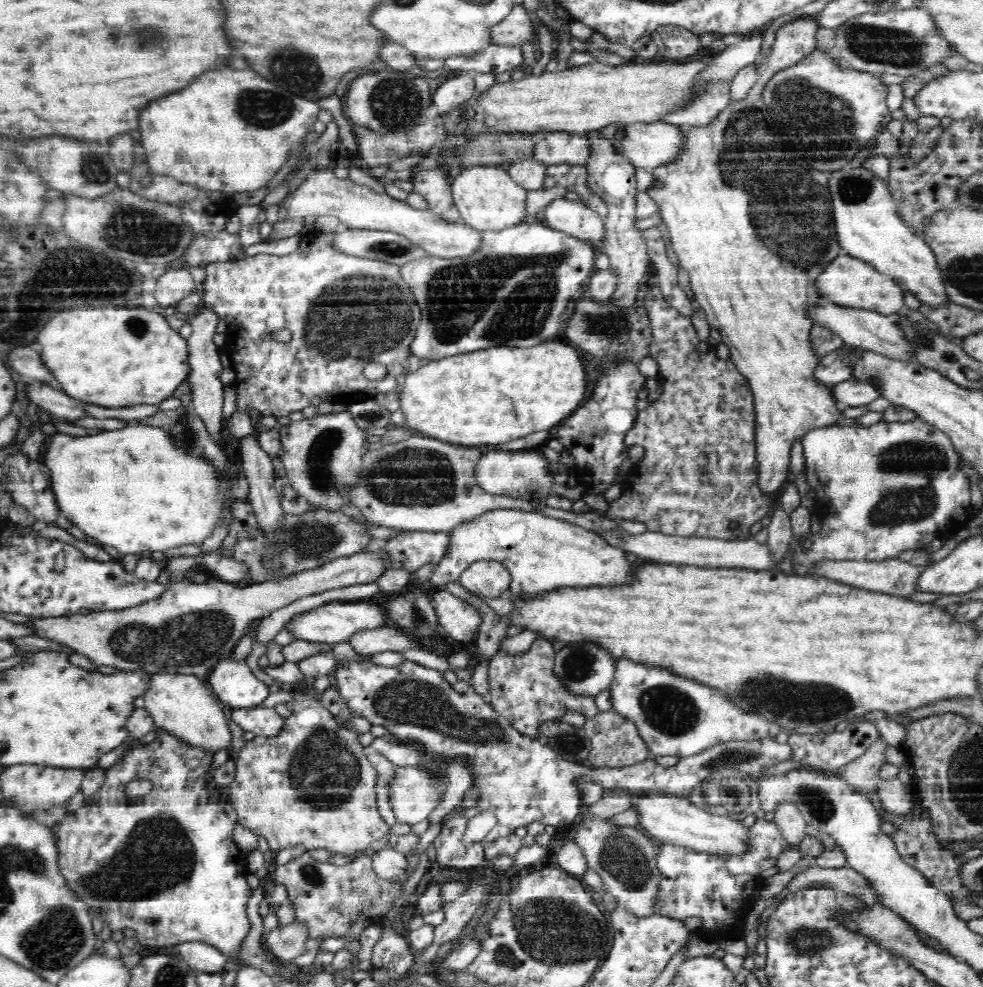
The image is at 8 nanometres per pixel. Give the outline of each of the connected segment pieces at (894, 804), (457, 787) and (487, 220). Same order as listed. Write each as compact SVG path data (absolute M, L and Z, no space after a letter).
M897 776L882 779L876 792L881 798L882 811L905 814L911 810L910 794L912 791L910 785L901 782Z
M462 760L453 762L444 777L446 784L444 784L444 790L442 790L436 806L428 816L429 826L440 825L443 818L463 802L465 792L470 789L470 775Z
M484 164L462 167L450 175L450 186L455 206L464 223L476 231L490 231L518 225L528 220L525 212L527 191L501 165Z

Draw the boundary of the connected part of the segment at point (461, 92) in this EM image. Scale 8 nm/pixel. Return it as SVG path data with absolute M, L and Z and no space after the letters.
M456 71L446 76L446 79L433 94L433 102L436 104L439 114L446 112L448 108L460 104L462 100L468 100L474 92L474 80L468 76L468 72Z

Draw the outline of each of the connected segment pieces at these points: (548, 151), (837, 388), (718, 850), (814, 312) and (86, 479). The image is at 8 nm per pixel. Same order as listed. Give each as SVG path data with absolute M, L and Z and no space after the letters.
M540 131L532 135L534 146L530 157L544 166L556 164L586 164L588 143L584 134Z
M854 378L835 384L831 393L838 410L846 410L846 408L853 406L864 406L880 397L880 393L874 385Z
M636 790L627 795L628 808L638 818L638 828L655 842L672 843L693 848L698 852L714 854L738 854L746 846L747 828L726 816L706 812L684 794L674 794L667 790Z
M821 296L818 300L808 302L804 306L804 315L810 319L813 325L827 328L828 331L838 336L844 342L844 346L870 349L874 352L886 353L886 356L893 356L900 360L909 360L906 355L909 346L907 346L902 332L892 322L891 316L884 316L875 310L836 304Z
M125 424L121 429L105 430L100 434L92 436L70 436L65 433L54 433L54 436L47 437L42 446L40 460L49 472L52 495L56 501L56 508L60 518L68 520L71 526L80 528L86 536L94 538L101 545L117 548L121 555L127 554L148 554L154 551L164 551L167 548L182 546L184 544L200 544L208 537L219 520L220 511L223 508L222 502L227 492L227 486L216 479L212 467L205 460L192 457L174 447L168 439L163 427L153 427L146 424Z

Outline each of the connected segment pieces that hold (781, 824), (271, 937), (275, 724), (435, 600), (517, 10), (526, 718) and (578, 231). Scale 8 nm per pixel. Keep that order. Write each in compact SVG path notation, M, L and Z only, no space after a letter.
M790 802L782 803L781 807L775 811L774 822L778 826L786 846L792 847L794 850L808 836L806 822Z
M290 923L285 927L276 927L271 930L264 939L264 946L270 958L282 961L282 964L288 964L300 952L309 945L306 938L306 927L298 925L298 923Z
M256 706L232 709L230 721L234 721L244 732L270 737L282 731L285 719L275 712L275 708Z
M445 586L437 587L431 598L438 623L449 636L468 642L479 634L483 621L479 608L455 596Z
M521 5L514 8L500 22L488 26L488 40L494 44L518 47L523 42L534 42L536 32L526 9Z
M537 638L524 656L510 657L499 651L488 662L489 680L486 701L520 733L536 737L538 726L543 721L560 719L567 709L577 711L587 720L599 714L593 698L575 698L560 685L553 672L555 654L548 641Z
M554 200L544 210L544 220L551 228L592 245L597 255L605 253L608 242L605 220L581 201Z

